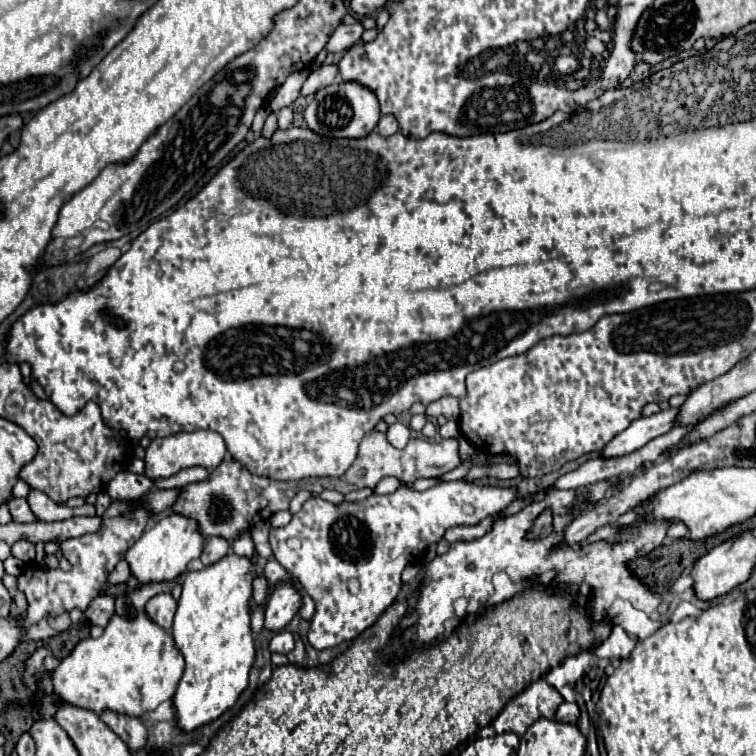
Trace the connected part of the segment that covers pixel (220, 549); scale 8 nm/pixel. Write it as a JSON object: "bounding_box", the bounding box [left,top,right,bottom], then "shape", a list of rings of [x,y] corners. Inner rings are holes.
{"bounding_box":[201,536,229,566],"shape":[[[211,536],[211,538],[205,538],[205,548],[201,552],[201,562],[203,566],[209,566],[209,564],[215,564],[217,560],[221,560],[229,550],[229,542],[223,540],[223,538],[217,538],[217,536]]]}

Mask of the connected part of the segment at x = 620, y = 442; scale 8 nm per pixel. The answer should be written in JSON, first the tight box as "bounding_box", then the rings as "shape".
{"bounding_box":[601,406,679,458],"shape":[[[669,406],[667,410],[661,410],[653,416],[647,418],[639,418],[635,420],[625,432],[617,434],[601,452],[603,458],[611,458],[611,456],[623,456],[629,452],[639,450],[641,446],[645,446],[649,440],[669,432],[673,428],[673,424],[677,422],[677,412],[679,408]]]}

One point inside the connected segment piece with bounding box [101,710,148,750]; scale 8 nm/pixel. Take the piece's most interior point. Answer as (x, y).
(130, 729)

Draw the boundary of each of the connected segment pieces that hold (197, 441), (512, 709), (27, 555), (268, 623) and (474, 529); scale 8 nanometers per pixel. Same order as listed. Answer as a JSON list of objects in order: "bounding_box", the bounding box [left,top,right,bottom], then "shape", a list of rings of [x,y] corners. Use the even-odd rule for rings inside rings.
[{"bounding_box":[145,432,227,478],"shape":[[[179,432],[177,436],[167,438],[155,438],[145,454],[145,476],[149,478],[169,478],[177,474],[179,470],[191,468],[191,466],[203,466],[203,468],[217,468],[221,464],[223,456],[227,454],[225,442],[217,432]]]},{"bounding_box":[493,678,563,736],"shape":[[[541,678],[537,684],[531,684],[513,700],[509,700],[509,704],[493,722],[493,728],[497,734],[513,732],[517,736],[523,736],[525,730],[541,716],[551,720],[561,702],[563,696]]]},{"bounding_box":[11,540,35,562],"shape":[[[19,540],[17,544],[11,546],[11,554],[23,562],[35,560],[35,544],[29,540]]]},{"bounding_box":[265,584,301,630],"shape":[[[279,584],[269,598],[265,610],[265,630],[283,630],[297,614],[301,598],[291,584]]]},{"bounding_box":[443,518,495,542],"shape":[[[485,518],[481,520],[477,526],[455,526],[455,528],[449,528],[445,532],[443,538],[447,538],[447,542],[457,542],[457,540],[475,540],[475,538],[481,538],[485,532],[491,530],[491,524],[493,524],[495,518]]]}]

